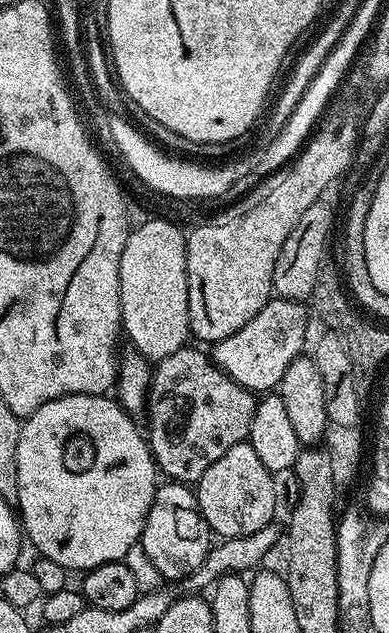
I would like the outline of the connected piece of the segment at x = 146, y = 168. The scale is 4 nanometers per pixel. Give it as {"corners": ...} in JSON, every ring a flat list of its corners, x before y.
{"corners":[[111,115,114,126,108,130,108,136,114,139,120,155,126,159,126,164,138,175,137,179,147,184,153,192,162,192,165,196,175,196,181,200,201,200,210,202,213,196,226,196,230,191,230,176,222,166,206,168,205,163,184,160,177,156,167,156,156,146,152,146,142,137,141,132,134,128,121,116]]}

